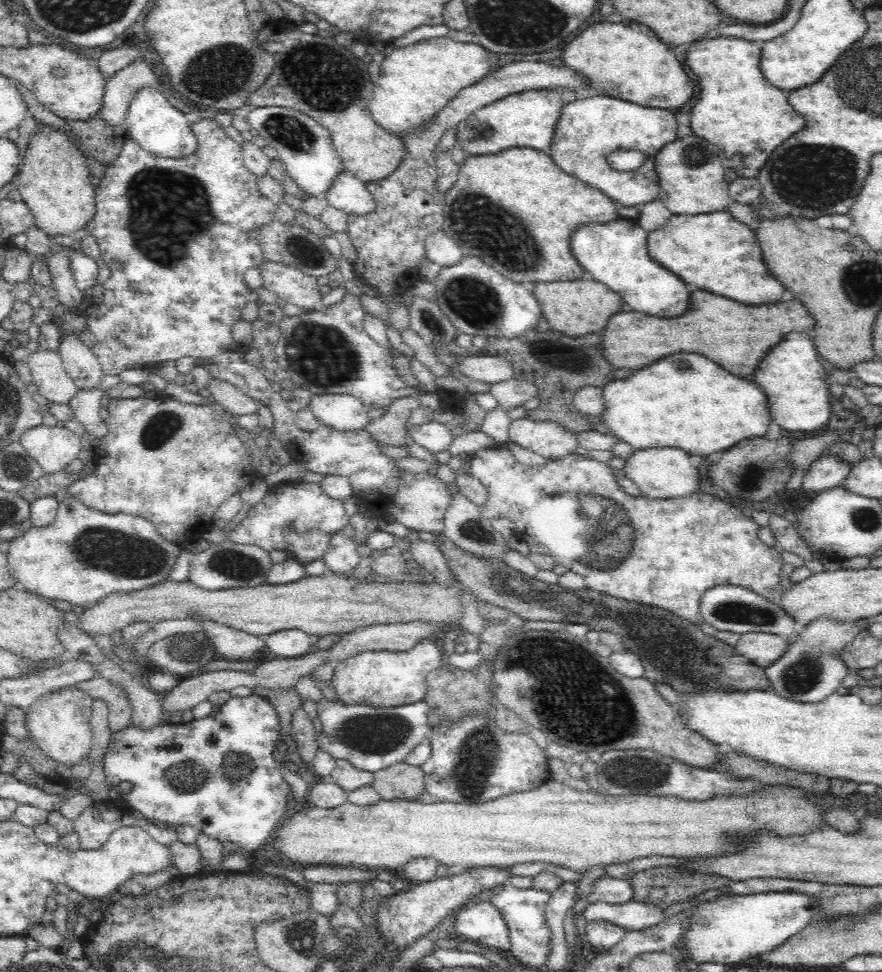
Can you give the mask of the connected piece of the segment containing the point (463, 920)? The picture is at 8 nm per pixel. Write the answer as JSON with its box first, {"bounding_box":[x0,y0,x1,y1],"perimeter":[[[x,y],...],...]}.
{"bounding_box":[451,901,511,950],"perimeter":[[[490,901],[470,902],[457,907],[451,914],[455,933],[462,938],[492,950],[511,948],[506,921]]]}

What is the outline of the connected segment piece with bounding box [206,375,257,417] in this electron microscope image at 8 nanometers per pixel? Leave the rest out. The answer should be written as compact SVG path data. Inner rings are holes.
M210 375L206 388L210 390L213 400L221 405L225 412L230 412L234 417L256 412L257 402L225 380Z

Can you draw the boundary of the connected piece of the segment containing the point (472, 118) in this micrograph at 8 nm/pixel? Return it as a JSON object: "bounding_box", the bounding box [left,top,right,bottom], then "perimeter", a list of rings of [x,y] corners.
{"bounding_box":[457,88,565,155],"perimeter":[[[532,88],[532,90],[510,94],[504,96],[504,98],[500,98],[500,100],[494,100],[494,102],[486,104],[486,106],[482,106],[482,108],[476,112],[469,114],[463,121],[457,124],[458,142],[468,154],[472,155],[496,154],[496,152],[502,152],[502,150],[506,150],[506,148],[520,146],[548,151],[550,142],[552,142],[552,136],[554,136],[556,122],[558,122],[562,108],[564,108],[565,105],[560,99],[560,95],[560,90]]]}

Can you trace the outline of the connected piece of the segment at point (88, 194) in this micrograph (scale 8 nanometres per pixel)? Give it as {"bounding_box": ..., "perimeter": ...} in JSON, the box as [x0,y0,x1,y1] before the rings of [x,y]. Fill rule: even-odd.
{"bounding_box":[17,125,96,238],"perimeter":[[[50,125],[34,134],[17,173],[17,190],[22,194],[23,202],[28,206],[34,218],[34,227],[42,230],[49,238],[74,236],[85,232],[90,220],[96,214],[96,186],[92,185],[90,169],[86,167],[82,151],[70,142],[68,135],[55,130]]]}

